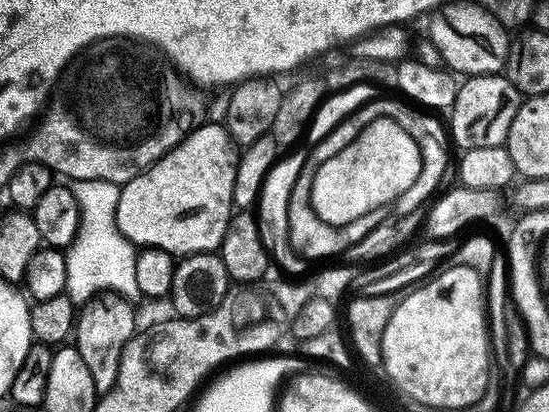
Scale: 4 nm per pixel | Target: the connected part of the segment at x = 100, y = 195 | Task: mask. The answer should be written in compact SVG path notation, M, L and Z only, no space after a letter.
M74 180L68 187L81 210L77 236L67 249L69 300L74 306L80 306L107 292L126 298L136 297L135 262L138 249L121 233L117 225L120 187L106 180Z

